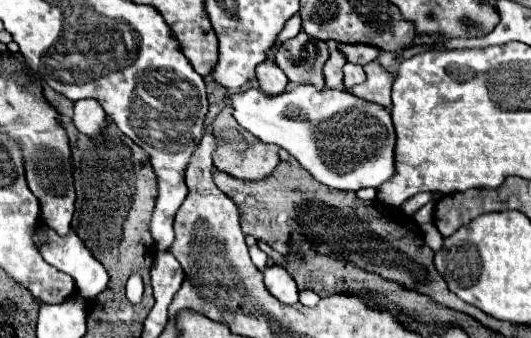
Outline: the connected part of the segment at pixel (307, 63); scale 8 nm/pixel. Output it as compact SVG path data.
M300 31L294 39L276 47L274 61L294 83L310 83L324 87L322 67L328 59L328 45L320 39L312 39Z

